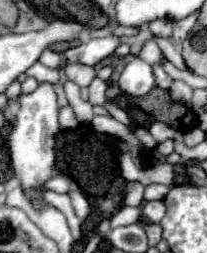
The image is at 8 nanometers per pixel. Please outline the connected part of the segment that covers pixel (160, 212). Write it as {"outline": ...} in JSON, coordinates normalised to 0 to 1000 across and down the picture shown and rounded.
{"outline":[[[739,791],[739,798],[710,798],[710,814],[691,822],[691,846],[739,870],[739,877],[778,877],[778,862],[797,854],[797,806],[787,791]]]}

